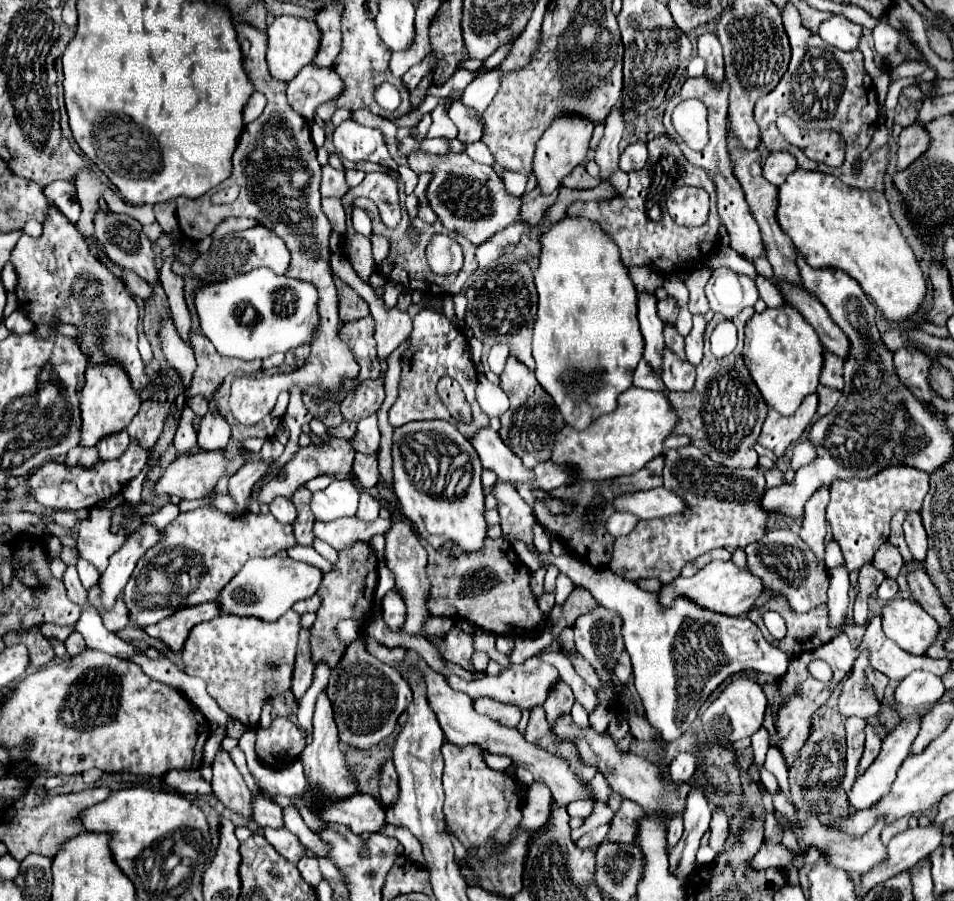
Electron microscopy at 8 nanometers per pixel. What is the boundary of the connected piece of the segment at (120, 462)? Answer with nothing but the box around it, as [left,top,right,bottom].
[28,441,148,511]

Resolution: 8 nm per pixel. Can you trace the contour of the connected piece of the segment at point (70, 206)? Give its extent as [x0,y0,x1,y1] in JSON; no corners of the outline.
[44,181,82,223]

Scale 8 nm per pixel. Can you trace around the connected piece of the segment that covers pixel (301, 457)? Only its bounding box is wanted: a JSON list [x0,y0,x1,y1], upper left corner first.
[260,439,354,503]

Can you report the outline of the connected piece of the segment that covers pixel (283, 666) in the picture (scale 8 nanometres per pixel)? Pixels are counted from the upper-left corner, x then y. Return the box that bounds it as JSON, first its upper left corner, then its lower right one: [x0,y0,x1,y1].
[182,609,300,729]

